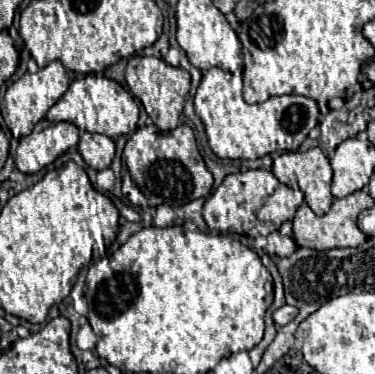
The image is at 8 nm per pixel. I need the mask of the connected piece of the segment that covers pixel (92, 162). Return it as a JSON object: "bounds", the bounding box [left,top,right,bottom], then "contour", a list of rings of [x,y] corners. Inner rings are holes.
{"bounds":[78,132,114,170],"contour":[[[84,132],[80,142],[78,142],[78,150],[84,158],[84,162],[94,168],[94,170],[104,170],[110,166],[112,158],[114,158],[114,140],[104,136],[104,134],[90,134]]]}

